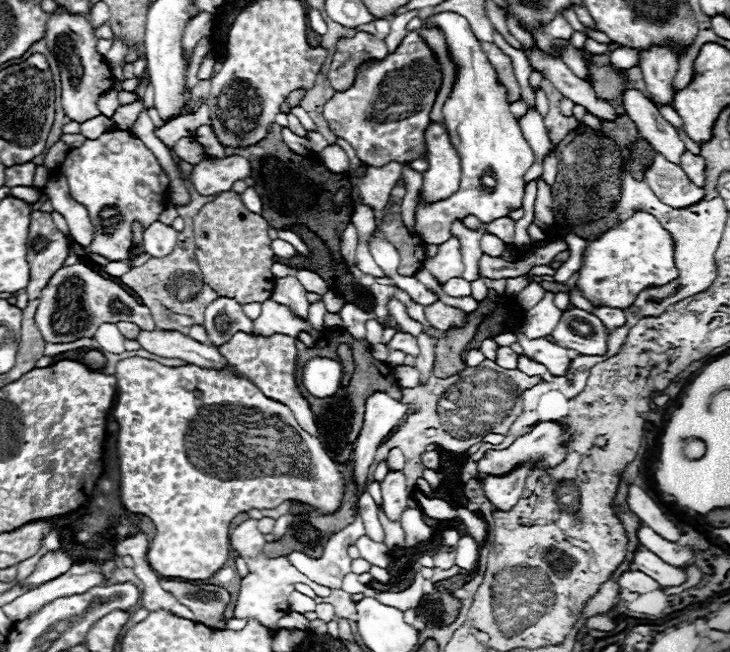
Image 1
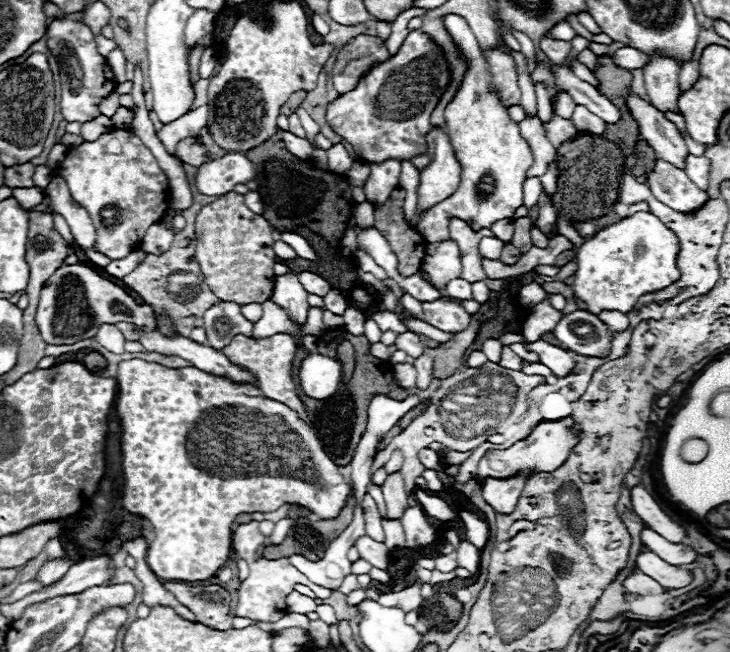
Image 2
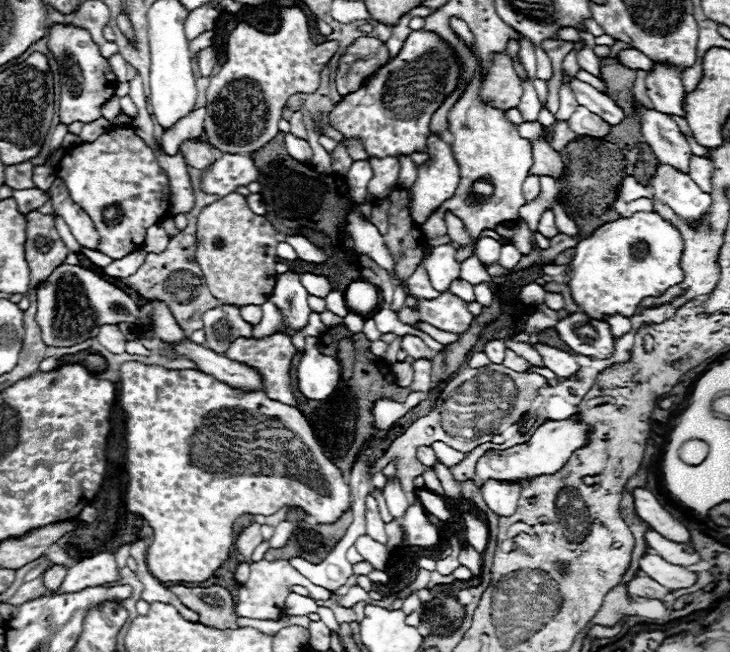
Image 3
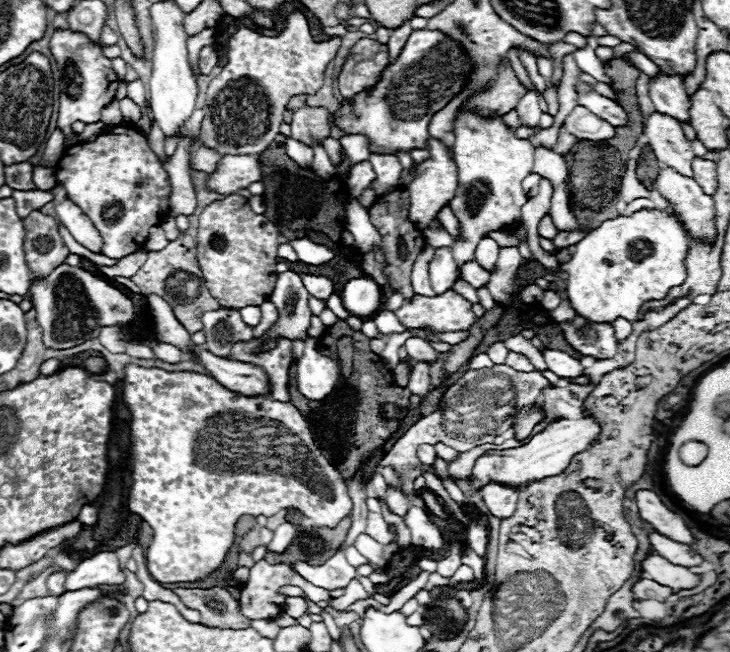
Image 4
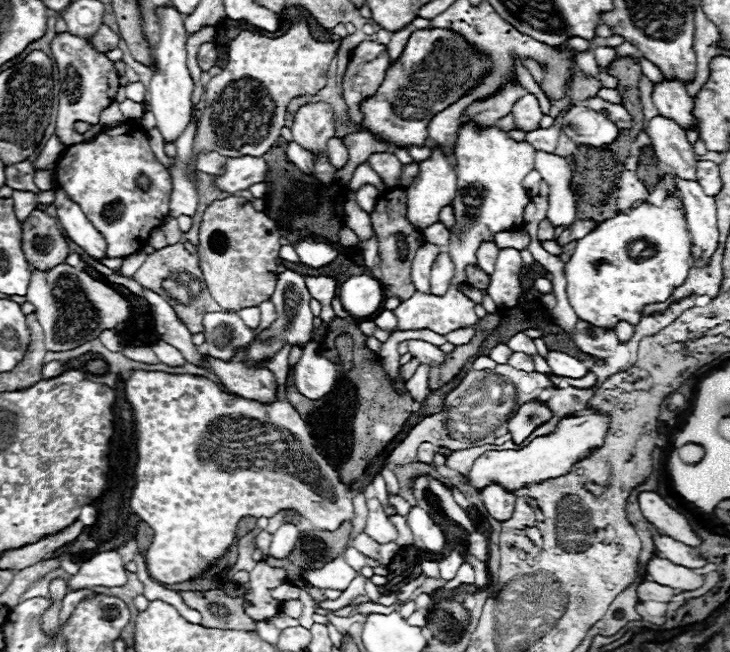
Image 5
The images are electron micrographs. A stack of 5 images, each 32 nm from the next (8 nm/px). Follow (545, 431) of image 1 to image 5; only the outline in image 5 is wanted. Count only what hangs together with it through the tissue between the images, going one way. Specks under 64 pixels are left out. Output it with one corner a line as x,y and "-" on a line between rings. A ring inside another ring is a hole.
584,414
578,418
566,418
558,424
556,434
536,438
528,446
520,450
502,450
502,452
484,452
480,458
474,460
470,472
466,474
466,480
472,488
484,490
486,486
500,484
504,490
518,490
528,484
538,484
550,478
564,476
572,470
572,466
582,460
588,452
594,448
600,448
604,444
604,436
610,426
608,414

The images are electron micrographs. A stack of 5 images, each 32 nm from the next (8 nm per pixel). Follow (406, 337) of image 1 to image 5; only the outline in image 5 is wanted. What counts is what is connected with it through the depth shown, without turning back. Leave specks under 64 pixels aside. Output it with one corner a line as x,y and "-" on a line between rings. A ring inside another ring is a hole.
410,340
408,350
412,356
416,356
422,364
428,364
428,366
440,366
446,362
446,354
438,346
422,340

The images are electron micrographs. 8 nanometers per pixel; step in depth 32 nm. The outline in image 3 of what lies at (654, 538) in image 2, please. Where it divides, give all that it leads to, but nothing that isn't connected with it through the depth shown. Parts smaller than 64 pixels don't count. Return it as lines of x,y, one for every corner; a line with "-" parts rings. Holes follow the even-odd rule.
654,530
646,532
646,542
648,542
648,546
650,546
650,550
654,554
662,556
670,564
676,564
676,566
692,566
692,564
698,564
700,562
700,554
692,546
672,542
672,540
660,536

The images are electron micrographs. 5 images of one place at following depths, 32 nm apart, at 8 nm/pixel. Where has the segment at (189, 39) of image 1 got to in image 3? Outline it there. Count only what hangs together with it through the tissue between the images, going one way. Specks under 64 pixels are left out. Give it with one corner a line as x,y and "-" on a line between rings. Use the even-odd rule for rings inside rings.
204,4
196,10
192,10
188,14
188,18
184,20
184,30
188,32
188,40
196,38
204,30
212,30
216,26
216,20
218,20
220,14
222,14
222,10
214,8
212,4

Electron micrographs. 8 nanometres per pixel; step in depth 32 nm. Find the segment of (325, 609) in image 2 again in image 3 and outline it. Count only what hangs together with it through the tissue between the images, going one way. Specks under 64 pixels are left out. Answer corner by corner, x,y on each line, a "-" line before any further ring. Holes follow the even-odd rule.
319,607
317,614
320,619
328,626
331,632
338,634
339,624
337,623
332,610
328,607

